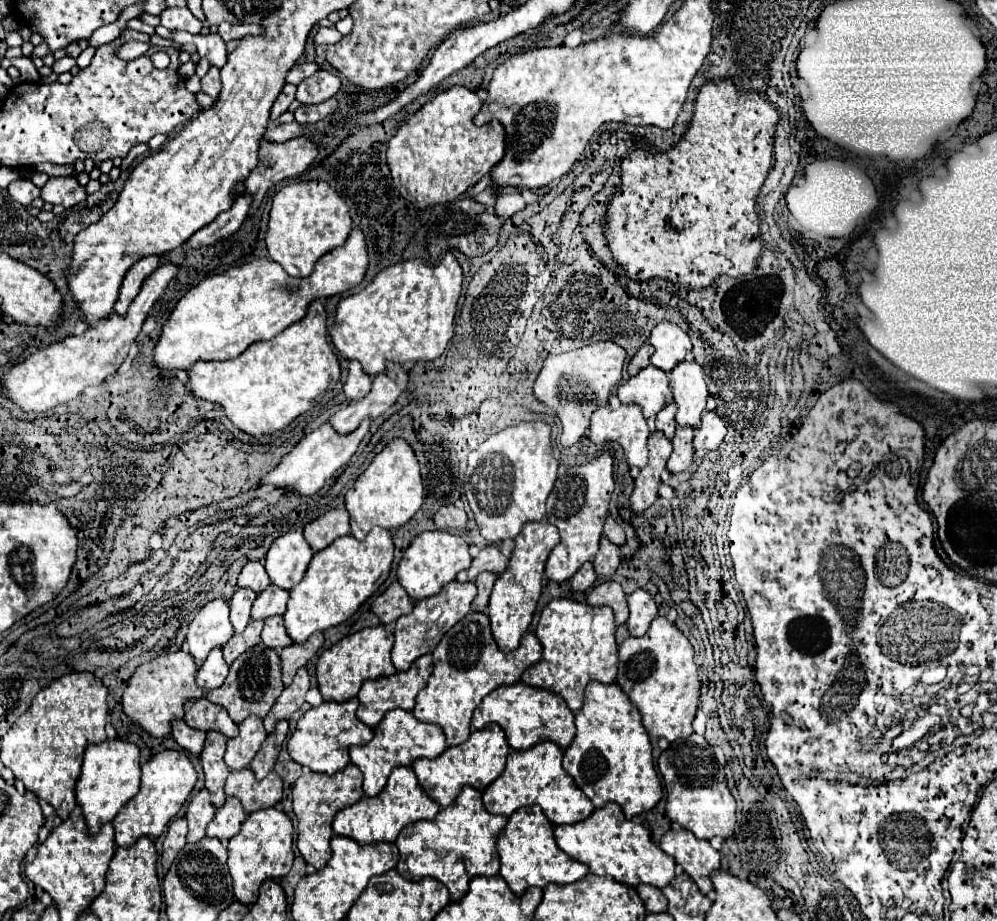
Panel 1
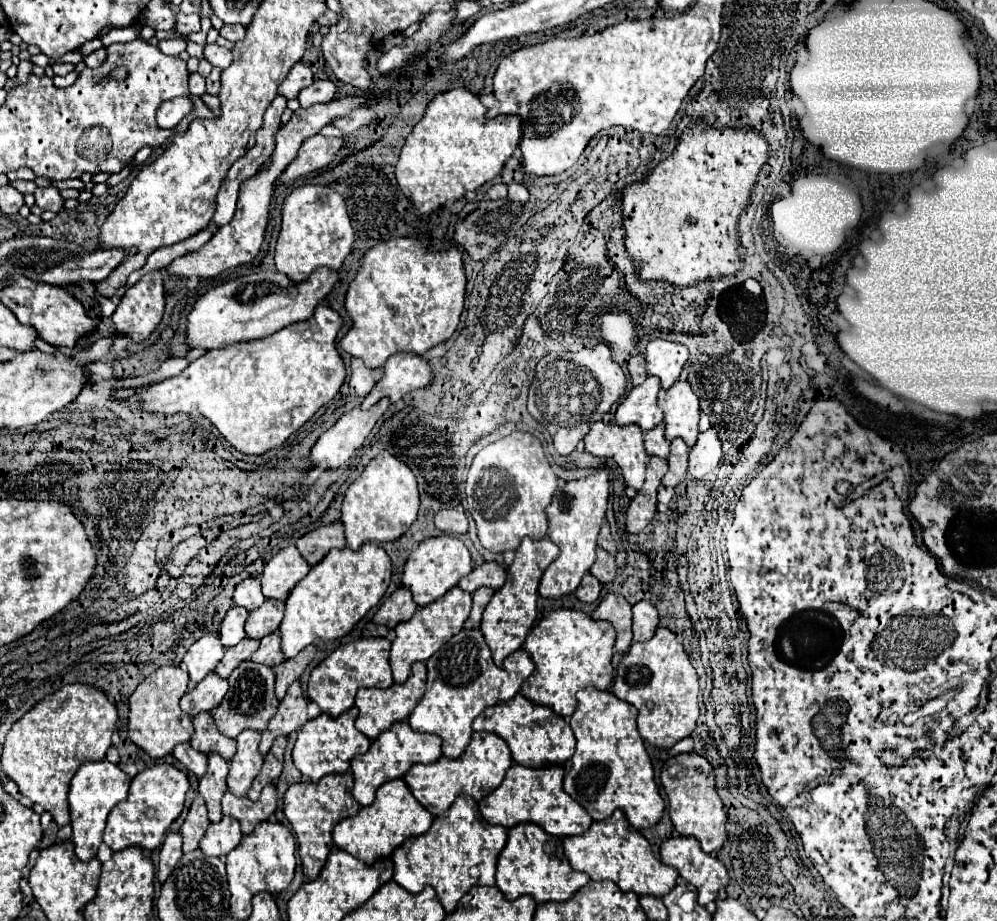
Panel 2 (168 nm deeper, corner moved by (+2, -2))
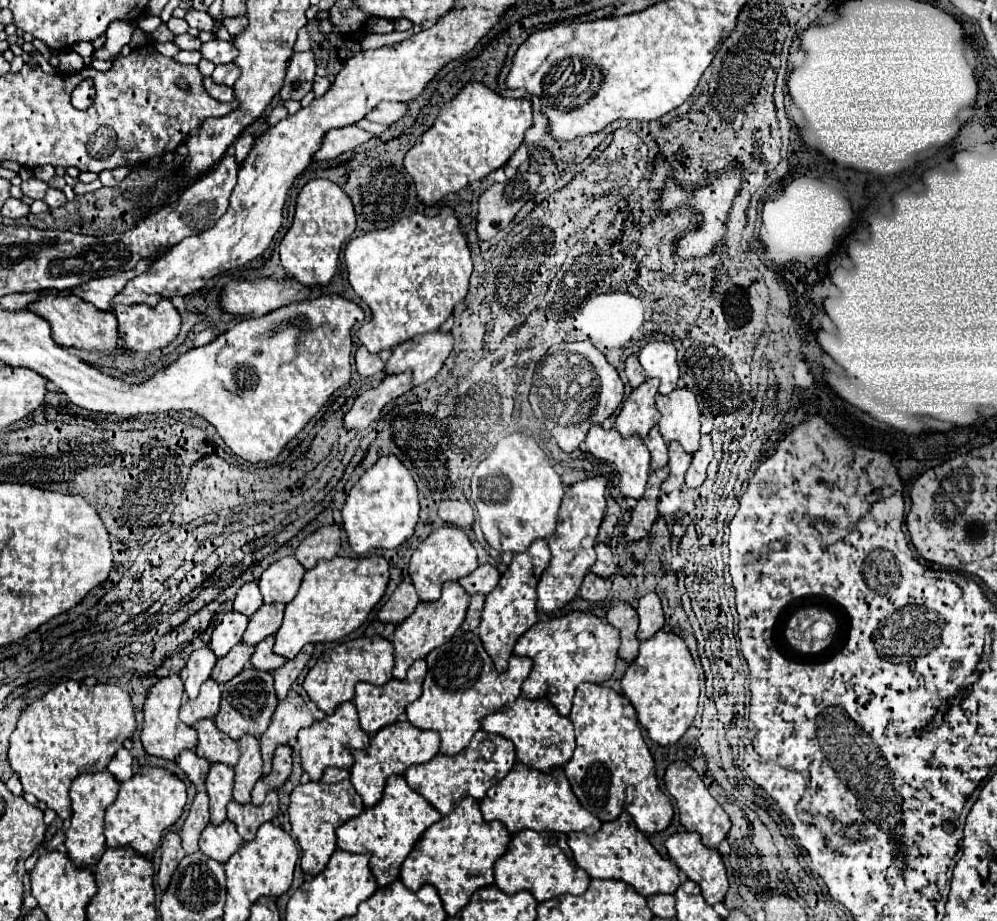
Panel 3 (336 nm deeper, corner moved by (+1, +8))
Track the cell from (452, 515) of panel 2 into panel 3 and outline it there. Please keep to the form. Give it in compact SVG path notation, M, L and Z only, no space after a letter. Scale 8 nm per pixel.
M447 499L439 505L439 517L453 527L459 529L469 529L475 521L475 511L467 501L457 501L457 499Z

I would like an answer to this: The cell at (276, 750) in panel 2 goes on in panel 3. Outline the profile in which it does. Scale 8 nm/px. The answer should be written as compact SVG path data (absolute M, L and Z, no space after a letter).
M289 745L277 747L277 751L275 751L275 755L273 755L271 773L265 775L265 777L261 777L261 779L255 783L255 787L253 787L253 791L251 791L251 797L253 797L251 803L261 805L269 789L279 789L279 787L289 779L289 775L291 775L291 763L293 763L293 761L291 761L291 747L289 747Z

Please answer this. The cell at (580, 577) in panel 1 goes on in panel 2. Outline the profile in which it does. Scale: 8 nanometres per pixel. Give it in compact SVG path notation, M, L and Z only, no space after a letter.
M590 573L584 575L580 587L576 589L576 597L582 601L582 603L594 603L602 593L602 585L596 577L592 577Z

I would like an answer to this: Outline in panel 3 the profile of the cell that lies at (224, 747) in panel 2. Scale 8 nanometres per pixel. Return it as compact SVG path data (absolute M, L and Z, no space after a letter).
M203 719L201 723L193 725L197 731L197 747L195 753L199 757L209 759L211 763L221 761L227 763L229 767L233 767L239 761L239 749L237 749L237 741L229 739L229 735L217 731L213 719Z

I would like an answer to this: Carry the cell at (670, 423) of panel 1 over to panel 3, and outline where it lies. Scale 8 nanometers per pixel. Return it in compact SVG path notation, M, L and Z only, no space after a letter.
M657 425L649 431L649 435L643 439L643 443L651 451L651 469L665 467L667 459L669 459L669 455L667 455L667 443L661 439L661 433L657 431Z

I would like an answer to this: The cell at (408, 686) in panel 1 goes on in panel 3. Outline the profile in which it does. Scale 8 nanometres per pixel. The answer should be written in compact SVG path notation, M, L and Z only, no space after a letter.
M417 659L409 671L407 671L407 677L405 679L391 679L387 681L385 685L373 685L373 683L357 683L355 687L355 707L357 707L357 713L359 713L359 721L361 721L361 729L369 735L375 735L381 727L385 725L391 725L395 723L407 709L409 703L413 703L419 695L421 695L421 685L423 685L423 679L425 679L425 673L427 673L427 663L425 659Z

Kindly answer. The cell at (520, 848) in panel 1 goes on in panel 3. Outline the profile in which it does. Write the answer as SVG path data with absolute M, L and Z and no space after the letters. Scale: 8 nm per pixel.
M521 829L511 837L511 843L495 863L495 885L505 893L531 891L537 901L547 901L565 893L583 895L589 887L591 877L573 863L571 849L567 845L567 835L557 831L531 831Z

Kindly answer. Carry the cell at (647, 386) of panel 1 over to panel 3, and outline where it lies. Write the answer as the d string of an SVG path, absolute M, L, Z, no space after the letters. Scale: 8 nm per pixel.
M647 379L639 387L631 391L627 401L617 415L615 429L621 435L639 435L647 437L649 429L657 423L657 407L655 407L655 393L657 393L657 379Z

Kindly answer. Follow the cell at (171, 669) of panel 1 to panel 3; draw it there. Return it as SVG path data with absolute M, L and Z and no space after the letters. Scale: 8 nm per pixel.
M169 675L159 679L147 693L143 705L143 729L141 729L141 743L149 755L175 759L183 749L195 749L197 735L193 727L185 727L179 719L179 707L183 703L183 679L181 675Z

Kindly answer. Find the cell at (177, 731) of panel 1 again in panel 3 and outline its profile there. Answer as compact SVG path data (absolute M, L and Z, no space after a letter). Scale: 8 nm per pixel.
M181 751L179 755L179 765L185 771L185 775L191 779L191 783L195 783L197 787L203 785L207 773L209 773L209 761L201 759L199 755L195 755L195 751Z

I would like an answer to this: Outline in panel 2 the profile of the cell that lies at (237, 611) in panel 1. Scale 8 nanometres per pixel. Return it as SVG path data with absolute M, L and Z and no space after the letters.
M232 607L226 613L226 617L224 617L222 625L220 625L220 631L218 631L220 633L220 643L226 649L234 647L236 643L240 643L246 637L246 633L244 633L244 621L246 621L246 617L248 617L248 611L240 609L240 607Z

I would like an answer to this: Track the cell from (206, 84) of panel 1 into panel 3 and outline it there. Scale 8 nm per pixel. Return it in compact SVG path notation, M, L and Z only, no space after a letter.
M223 63L223 65L217 65L211 79L215 83L223 83L223 85L229 85L233 87L235 81L239 79L239 69L233 65L233 63Z

